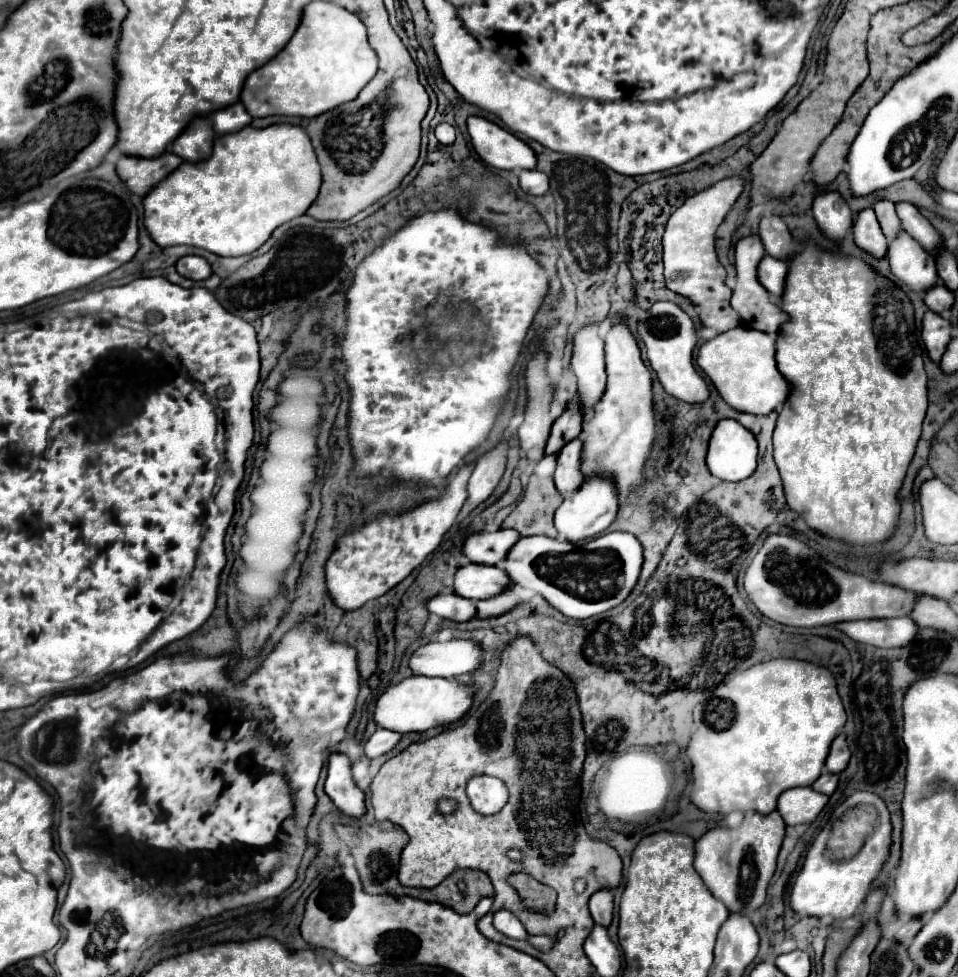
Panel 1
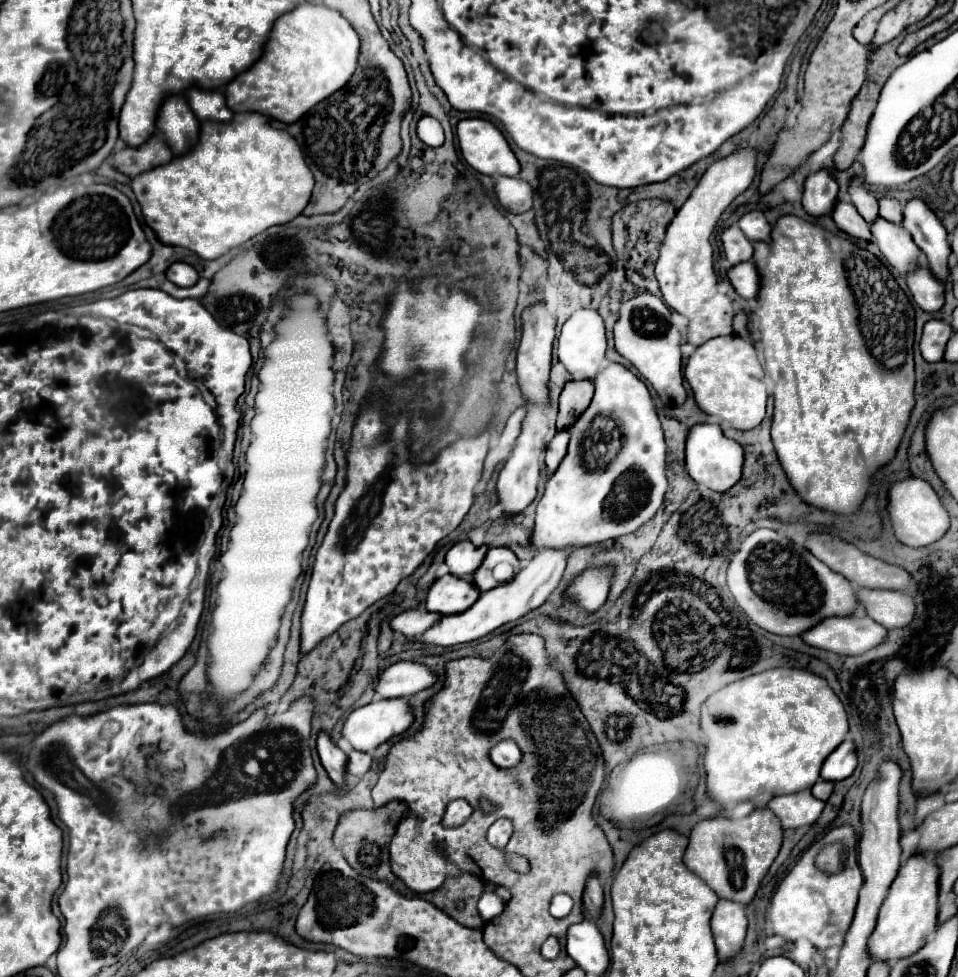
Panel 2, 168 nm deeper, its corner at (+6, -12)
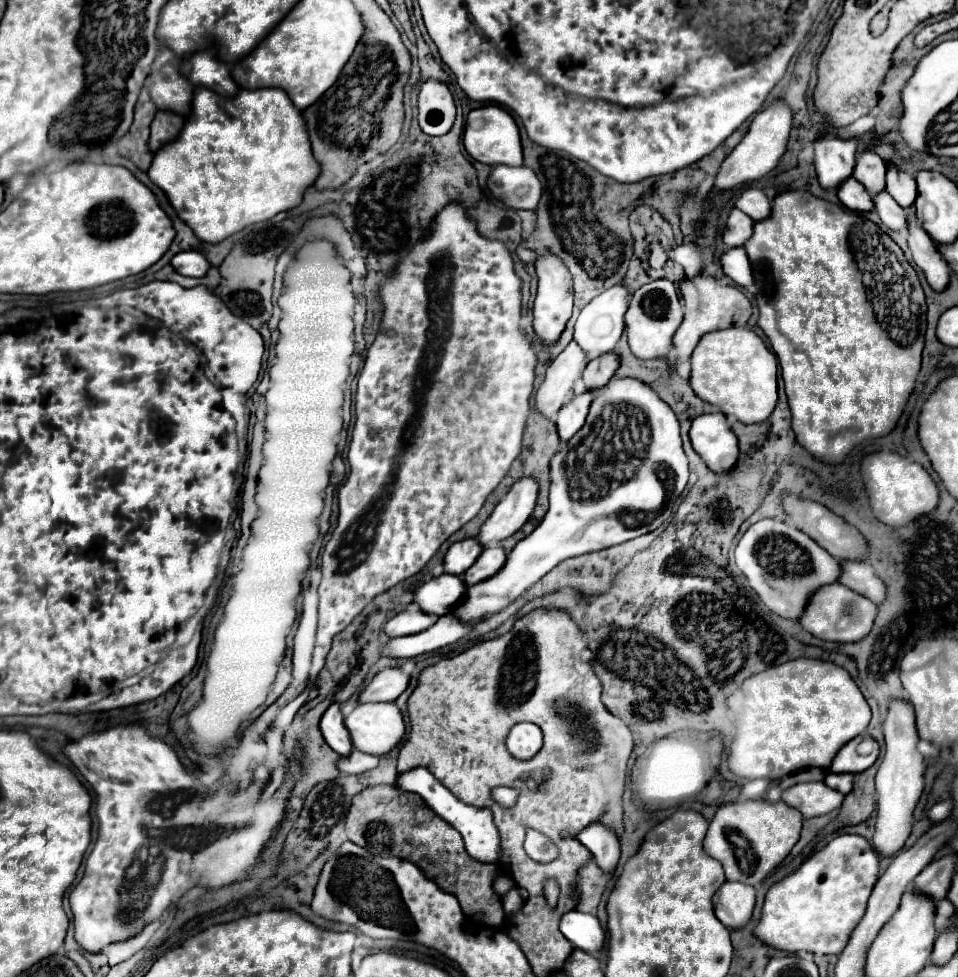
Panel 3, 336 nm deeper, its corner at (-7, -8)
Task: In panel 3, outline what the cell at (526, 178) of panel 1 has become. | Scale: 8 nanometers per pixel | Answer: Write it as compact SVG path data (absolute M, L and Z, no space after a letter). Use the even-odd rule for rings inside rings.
M495 166L489 176L489 190L513 210L535 210L541 198L541 182L525 166Z

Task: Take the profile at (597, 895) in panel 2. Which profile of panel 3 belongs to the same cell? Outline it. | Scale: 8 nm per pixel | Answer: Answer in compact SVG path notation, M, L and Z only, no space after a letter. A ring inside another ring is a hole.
M593 822L577 836L593 854L597 866L603 872L613 872L619 860L619 838L599 822Z

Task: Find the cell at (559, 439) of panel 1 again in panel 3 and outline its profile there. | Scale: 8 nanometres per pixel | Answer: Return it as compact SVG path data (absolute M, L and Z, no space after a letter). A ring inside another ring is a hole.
M603 354L595 360L591 360L587 364L587 368L583 370L583 384L585 384L585 390L599 390L603 388L611 376L615 374L617 370L617 356L613 354Z

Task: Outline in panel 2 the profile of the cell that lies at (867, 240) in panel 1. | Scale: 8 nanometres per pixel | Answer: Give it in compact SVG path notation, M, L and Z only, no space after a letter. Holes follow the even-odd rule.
M838 200L834 204L834 210L832 210L832 218L836 222L836 226L856 238L864 238L864 240L872 240L872 234L870 234L870 226L866 224L866 220L856 212L856 206L852 202L844 202L844 200Z

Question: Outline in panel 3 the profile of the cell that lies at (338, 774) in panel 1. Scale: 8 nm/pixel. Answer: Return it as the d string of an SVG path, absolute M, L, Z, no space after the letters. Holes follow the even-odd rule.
M331 704L327 708L327 712L321 718L321 732L323 738L327 740L327 744L339 754L339 756L347 756L353 750L351 744L351 736L343 724L343 716L341 716L341 706L339 704Z

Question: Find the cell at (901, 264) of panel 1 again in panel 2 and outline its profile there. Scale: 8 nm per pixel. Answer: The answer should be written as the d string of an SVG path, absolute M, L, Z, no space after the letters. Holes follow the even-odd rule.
M876 218L870 226L872 236L884 254L884 258L900 272L906 274L908 268L914 268L920 260L920 250L916 248L908 230L902 224L894 224L884 218Z

